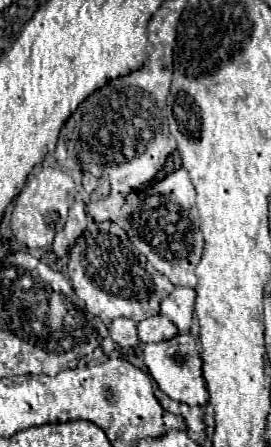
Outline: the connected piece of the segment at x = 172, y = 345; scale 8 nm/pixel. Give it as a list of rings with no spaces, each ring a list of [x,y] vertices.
[[[177,334],[171,340],[159,344],[147,344],[143,350],[143,362],[157,382],[157,386],[171,398],[187,406],[207,406],[209,392],[203,378],[203,358],[201,358],[201,344],[197,336],[191,334]]]

